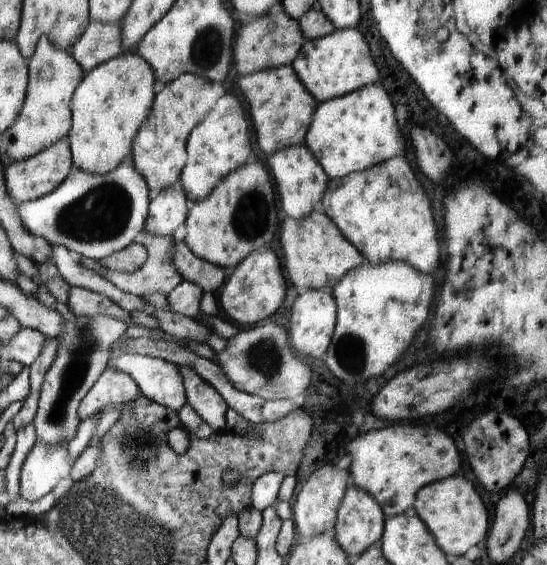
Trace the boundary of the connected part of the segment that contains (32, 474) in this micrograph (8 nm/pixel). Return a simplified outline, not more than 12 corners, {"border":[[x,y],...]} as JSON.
{"border":[[36,439],[20,471],[19,494],[40,500],[75,460],[68,441]]}

